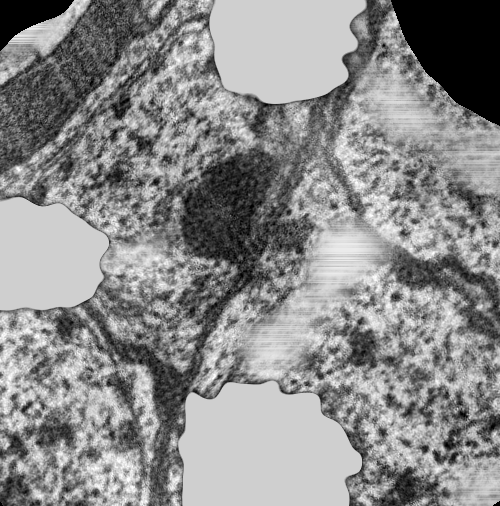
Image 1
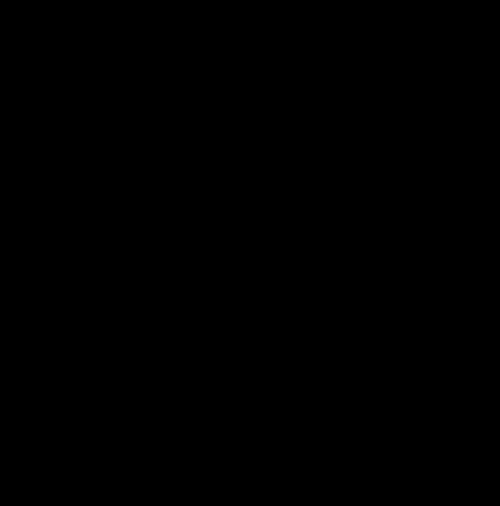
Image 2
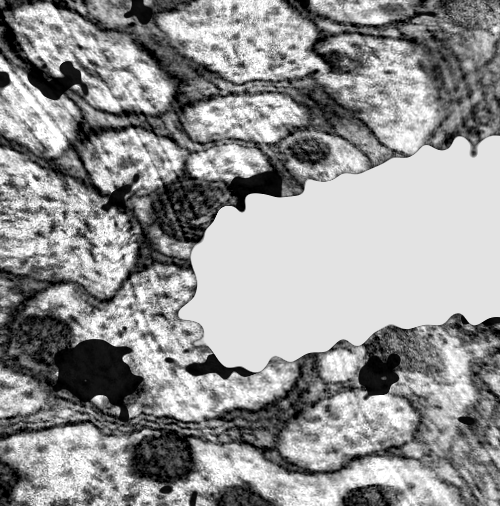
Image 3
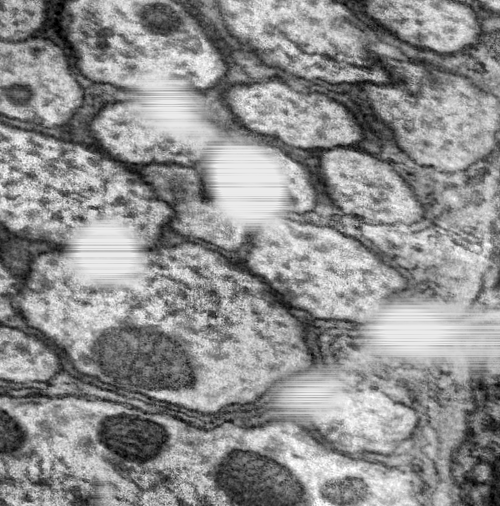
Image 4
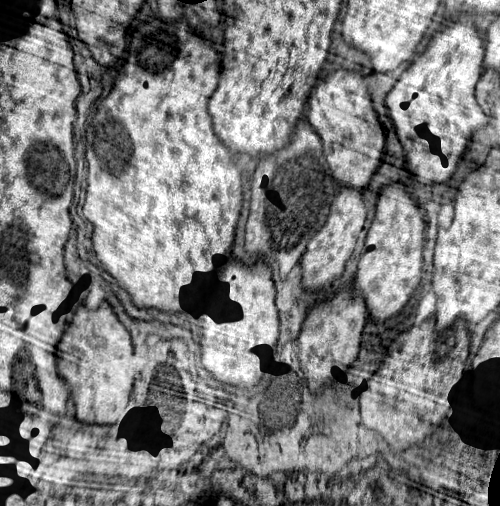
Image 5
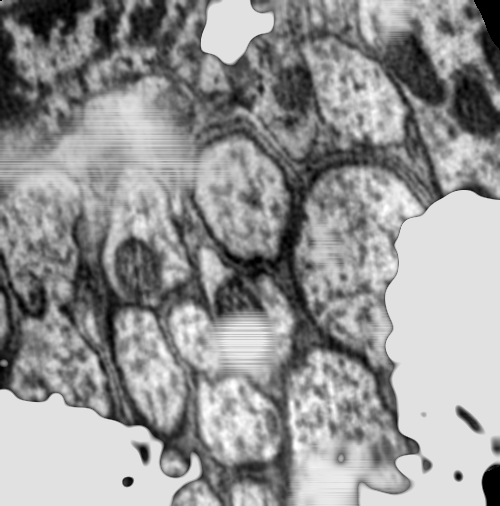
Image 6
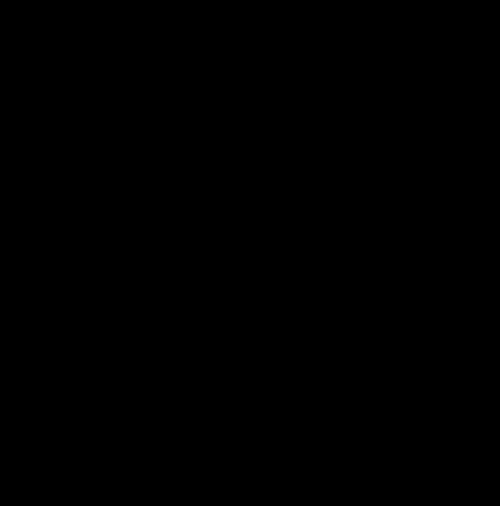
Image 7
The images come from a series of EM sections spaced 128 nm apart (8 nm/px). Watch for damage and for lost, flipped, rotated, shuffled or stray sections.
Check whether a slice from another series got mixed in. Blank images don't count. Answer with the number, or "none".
1

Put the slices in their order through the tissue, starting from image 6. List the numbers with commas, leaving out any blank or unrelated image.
6, 3, 5, 4

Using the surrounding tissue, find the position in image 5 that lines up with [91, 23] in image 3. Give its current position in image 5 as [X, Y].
[476, 92]

